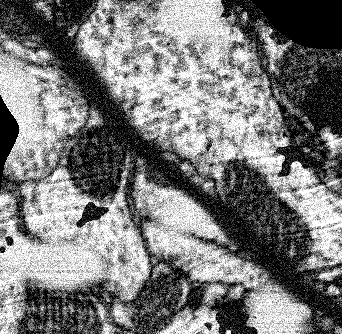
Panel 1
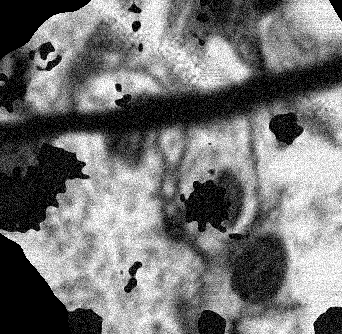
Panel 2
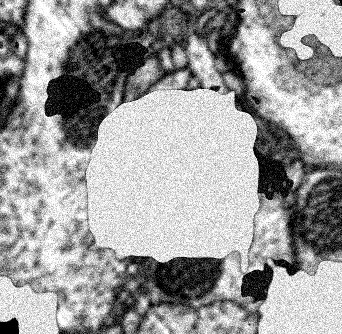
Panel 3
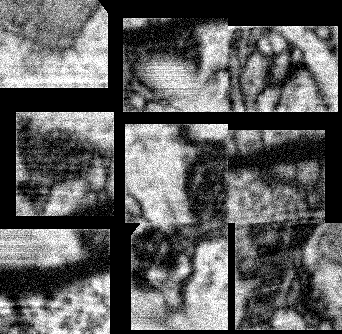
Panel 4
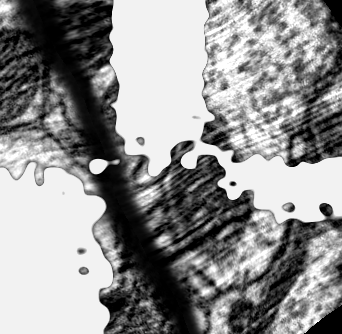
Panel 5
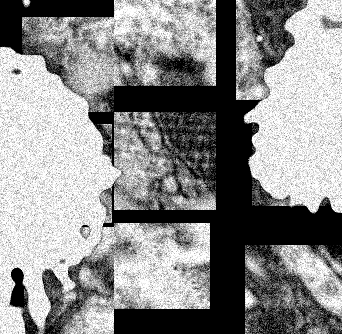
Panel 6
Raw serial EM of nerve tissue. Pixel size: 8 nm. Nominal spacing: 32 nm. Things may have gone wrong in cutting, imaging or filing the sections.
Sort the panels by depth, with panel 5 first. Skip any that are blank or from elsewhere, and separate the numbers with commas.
5, 2, 6, 1, 3, 4

